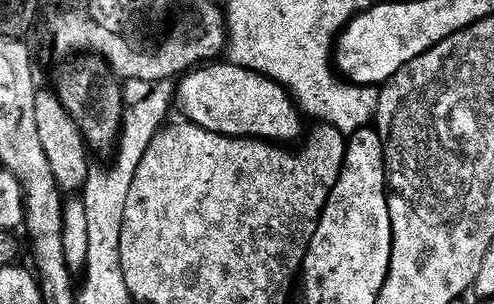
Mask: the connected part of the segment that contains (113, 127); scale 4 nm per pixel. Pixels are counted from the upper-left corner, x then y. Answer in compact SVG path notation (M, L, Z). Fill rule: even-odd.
M88 58L77 68L68 68L56 80L54 91L57 98L66 106L70 118L84 136L84 142L93 153L115 149L120 138L120 128L124 124L126 99L121 81L115 72L99 58Z

